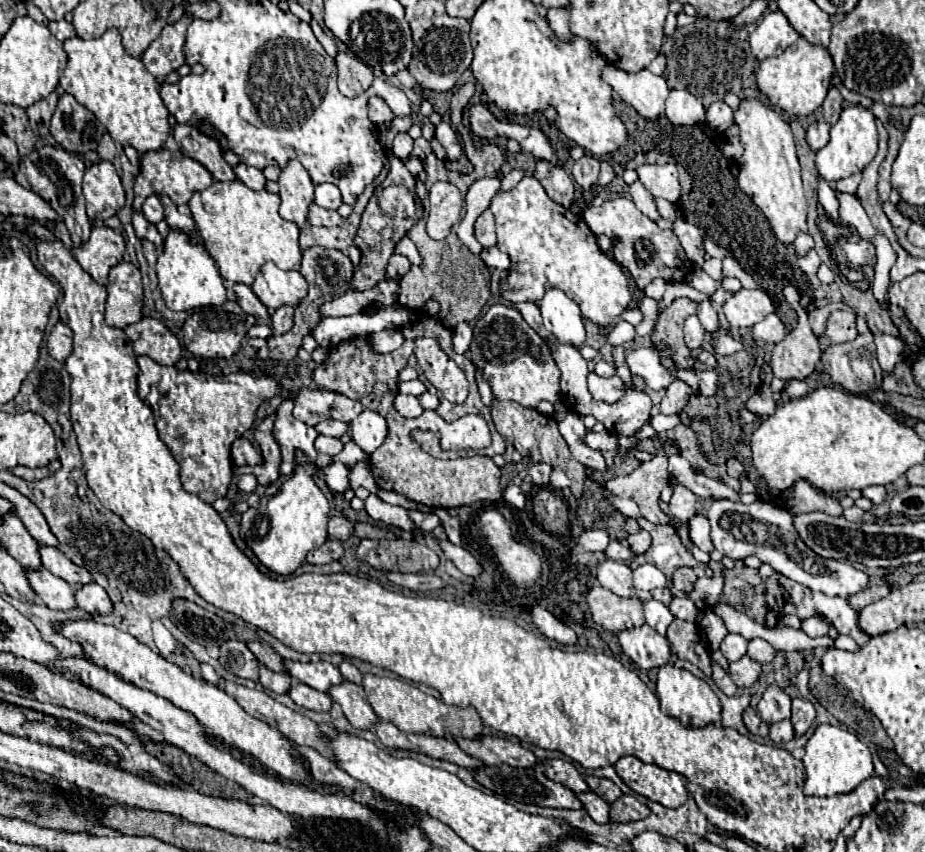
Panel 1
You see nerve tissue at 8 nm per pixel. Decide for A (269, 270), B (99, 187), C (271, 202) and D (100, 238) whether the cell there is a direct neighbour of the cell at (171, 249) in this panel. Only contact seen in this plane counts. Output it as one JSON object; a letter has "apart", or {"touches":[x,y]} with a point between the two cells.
{"A":"apart","B":"apart","C":{"touches":[214,260]},"D":"apart"}

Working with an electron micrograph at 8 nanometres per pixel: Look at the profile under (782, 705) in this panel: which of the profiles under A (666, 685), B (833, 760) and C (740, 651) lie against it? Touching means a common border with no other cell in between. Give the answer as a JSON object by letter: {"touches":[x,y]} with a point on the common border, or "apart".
{"A":"apart","B":"apart","C":"apart"}

